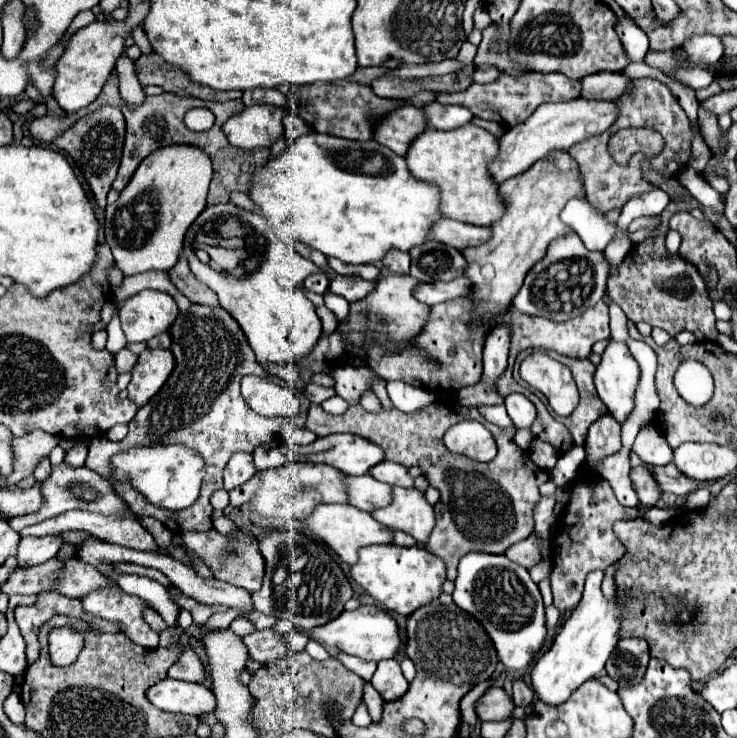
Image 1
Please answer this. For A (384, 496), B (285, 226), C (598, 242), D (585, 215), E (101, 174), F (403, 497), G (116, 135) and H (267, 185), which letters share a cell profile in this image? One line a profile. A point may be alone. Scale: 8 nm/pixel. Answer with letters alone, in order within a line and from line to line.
A
B H
C D
E G
F

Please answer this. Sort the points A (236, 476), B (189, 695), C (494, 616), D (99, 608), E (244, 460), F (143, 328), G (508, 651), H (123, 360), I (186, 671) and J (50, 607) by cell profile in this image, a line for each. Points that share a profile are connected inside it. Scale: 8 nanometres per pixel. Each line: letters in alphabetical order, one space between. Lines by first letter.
A E
B
C G
D
F
H
I
J

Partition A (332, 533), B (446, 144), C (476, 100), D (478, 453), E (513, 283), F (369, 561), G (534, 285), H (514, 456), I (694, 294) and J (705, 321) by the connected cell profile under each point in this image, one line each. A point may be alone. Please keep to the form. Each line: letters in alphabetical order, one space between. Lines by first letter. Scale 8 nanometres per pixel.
A
B
C
D
E
F
G
H
I J

